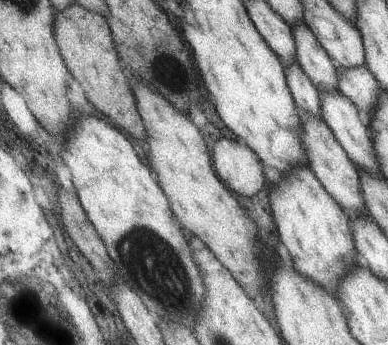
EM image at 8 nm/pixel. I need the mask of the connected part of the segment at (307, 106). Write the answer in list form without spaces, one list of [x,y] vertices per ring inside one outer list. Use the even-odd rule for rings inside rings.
[[[297,61],[288,63],[284,68],[287,85],[295,105],[301,113],[304,113],[302,116],[314,115],[321,118],[319,90],[314,83],[306,76]]]

